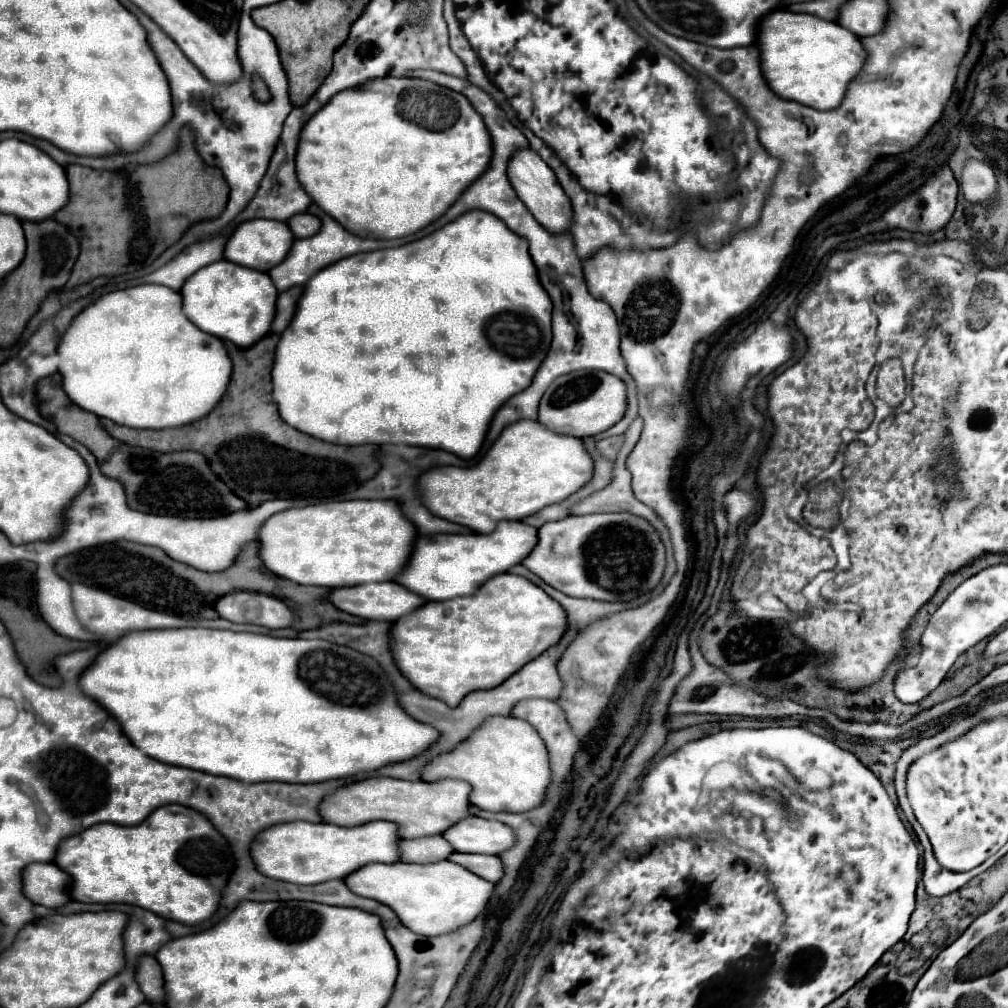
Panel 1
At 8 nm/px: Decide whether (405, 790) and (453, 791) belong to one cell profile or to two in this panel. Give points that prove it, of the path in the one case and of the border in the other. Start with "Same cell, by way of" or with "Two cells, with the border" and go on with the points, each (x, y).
Same cell, by way of (429, 791)

